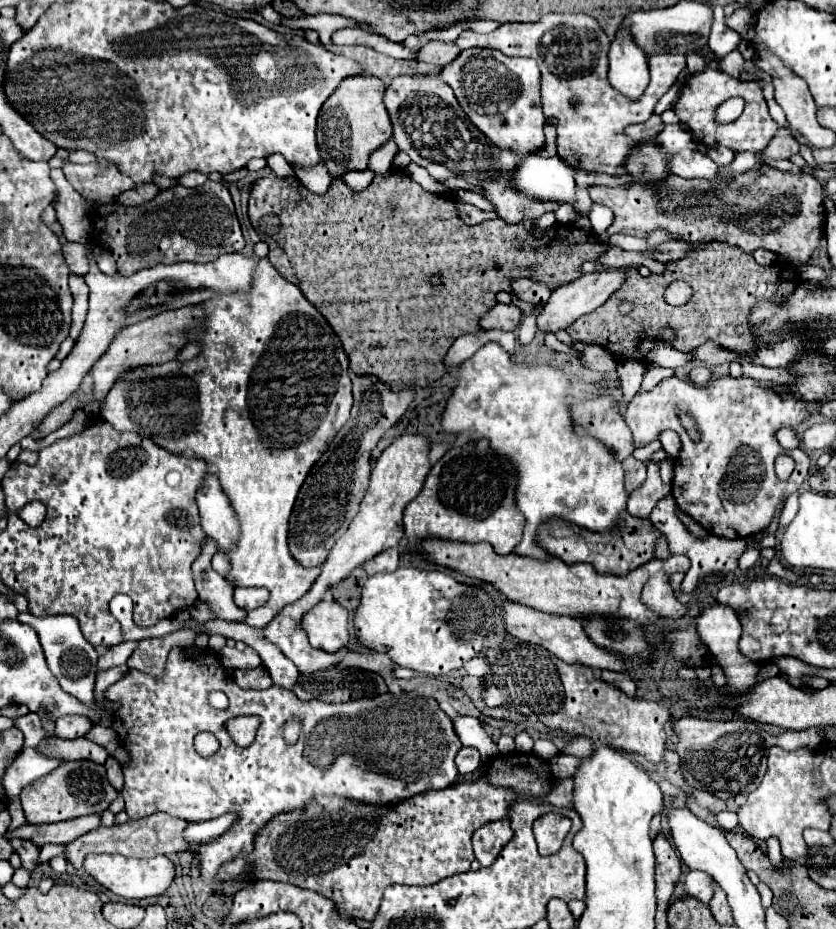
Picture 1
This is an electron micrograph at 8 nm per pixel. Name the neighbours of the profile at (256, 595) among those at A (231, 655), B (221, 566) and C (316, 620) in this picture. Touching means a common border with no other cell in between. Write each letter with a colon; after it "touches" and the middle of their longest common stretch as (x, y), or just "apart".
A: apart
B: apart
C: apart

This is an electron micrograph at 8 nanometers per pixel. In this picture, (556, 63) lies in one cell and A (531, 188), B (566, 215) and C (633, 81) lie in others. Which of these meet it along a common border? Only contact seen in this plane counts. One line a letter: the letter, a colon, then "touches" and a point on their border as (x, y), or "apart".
A: touches (565, 162)
B: apart
C: touches (616, 89)

